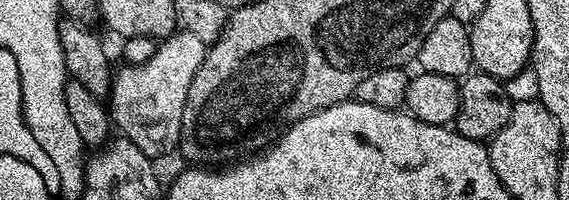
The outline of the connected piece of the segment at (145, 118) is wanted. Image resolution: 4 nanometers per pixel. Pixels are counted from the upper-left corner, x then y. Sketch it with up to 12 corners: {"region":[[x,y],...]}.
{"region":[[177,30],[113,74],[115,130],[159,161],[178,147],[206,45]]}

